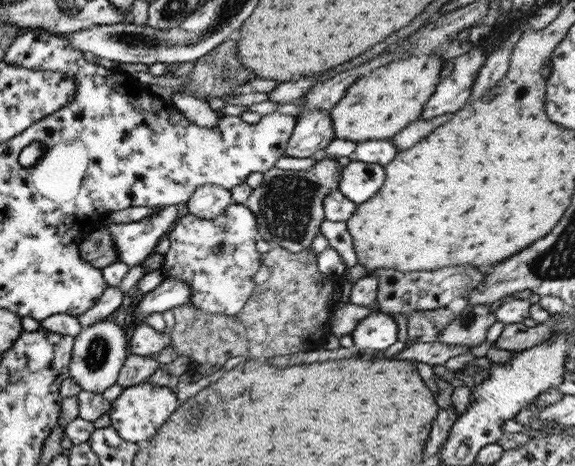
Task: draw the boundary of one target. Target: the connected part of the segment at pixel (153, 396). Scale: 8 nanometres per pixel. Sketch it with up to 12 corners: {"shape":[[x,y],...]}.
{"shape":[[148,381],[112,401],[119,437],[145,445],[181,405]]}

